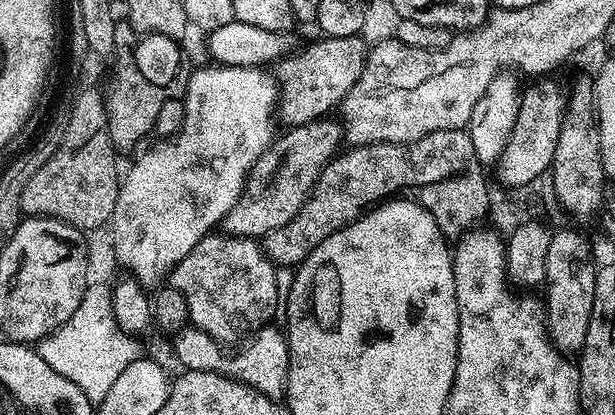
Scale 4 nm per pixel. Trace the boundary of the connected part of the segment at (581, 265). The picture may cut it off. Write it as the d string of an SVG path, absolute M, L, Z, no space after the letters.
M557 230L550 235L548 256L544 260L546 281L544 306L546 333L563 352L581 351L584 336L588 336L588 320L592 320L592 296L596 296L596 261L590 242L578 230Z

